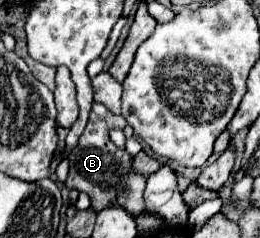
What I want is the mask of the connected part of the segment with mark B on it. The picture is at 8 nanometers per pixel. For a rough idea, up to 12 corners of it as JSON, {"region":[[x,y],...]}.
{"region":[[93,103],[69,155],[67,187],[95,211],[125,205],[137,217],[145,177],[115,147],[127,121]]}

